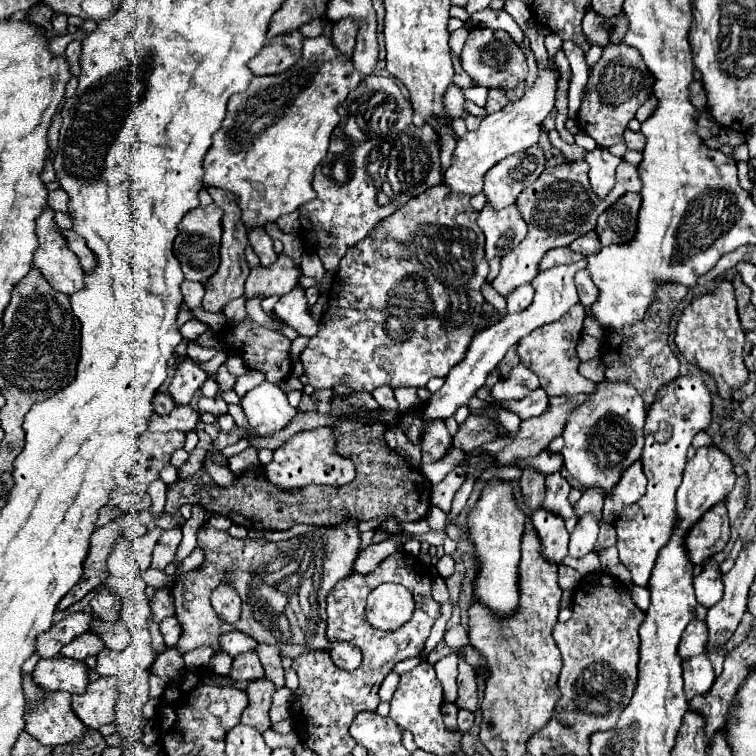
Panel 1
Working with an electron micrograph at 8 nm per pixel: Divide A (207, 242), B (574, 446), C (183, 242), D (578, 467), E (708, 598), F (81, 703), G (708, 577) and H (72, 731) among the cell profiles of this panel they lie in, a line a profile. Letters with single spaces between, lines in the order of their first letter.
A C
B D
E G
F
H

